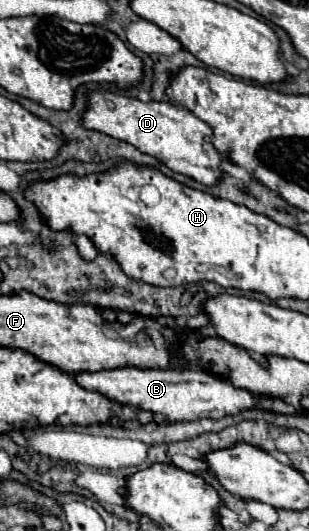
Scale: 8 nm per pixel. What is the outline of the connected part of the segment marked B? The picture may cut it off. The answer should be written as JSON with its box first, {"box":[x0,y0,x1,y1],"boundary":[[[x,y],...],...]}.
{"box":[77,367,263,423],"boundary":[[[119,367],[105,369],[95,373],[77,373],[77,385],[89,391],[97,391],[105,395],[113,403],[129,405],[135,409],[151,411],[155,419],[173,423],[173,421],[195,421],[195,419],[219,419],[225,415],[235,415],[243,409],[253,409],[255,401],[263,397],[255,397],[245,389],[237,389],[231,381],[217,377],[199,369],[137,369],[137,367]]]}

